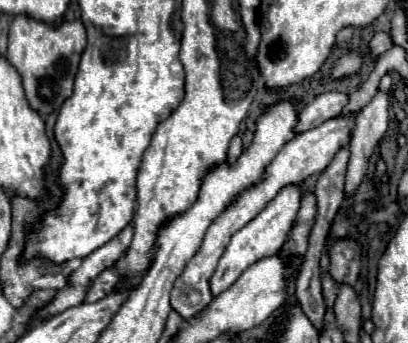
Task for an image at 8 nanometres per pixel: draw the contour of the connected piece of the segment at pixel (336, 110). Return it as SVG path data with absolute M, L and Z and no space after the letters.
M328 91L318 95L312 103L308 103L302 113L300 113L300 121L296 125L296 133L314 129L318 125L322 125L328 119L334 119L336 115L342 113L344 105L348 103L348 95L346 93L338 93L338 91Z

